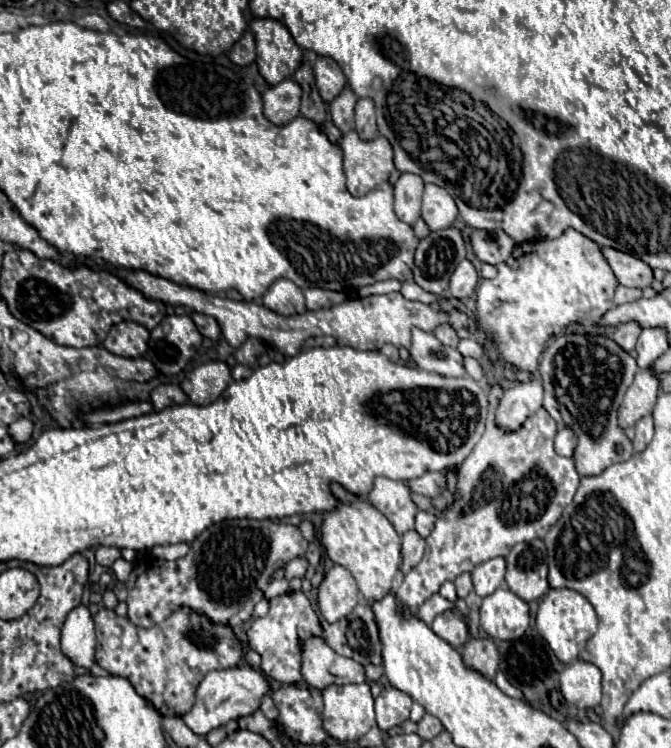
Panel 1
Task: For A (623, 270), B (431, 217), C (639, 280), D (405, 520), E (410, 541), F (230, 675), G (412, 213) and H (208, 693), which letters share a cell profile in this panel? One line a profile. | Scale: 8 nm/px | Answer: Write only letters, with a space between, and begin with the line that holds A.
A C
B
D
E
F H
G

